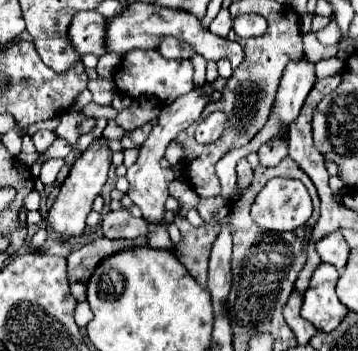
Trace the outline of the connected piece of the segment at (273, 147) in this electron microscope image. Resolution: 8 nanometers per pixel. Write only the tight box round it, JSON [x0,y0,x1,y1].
[259,137,289,167]

